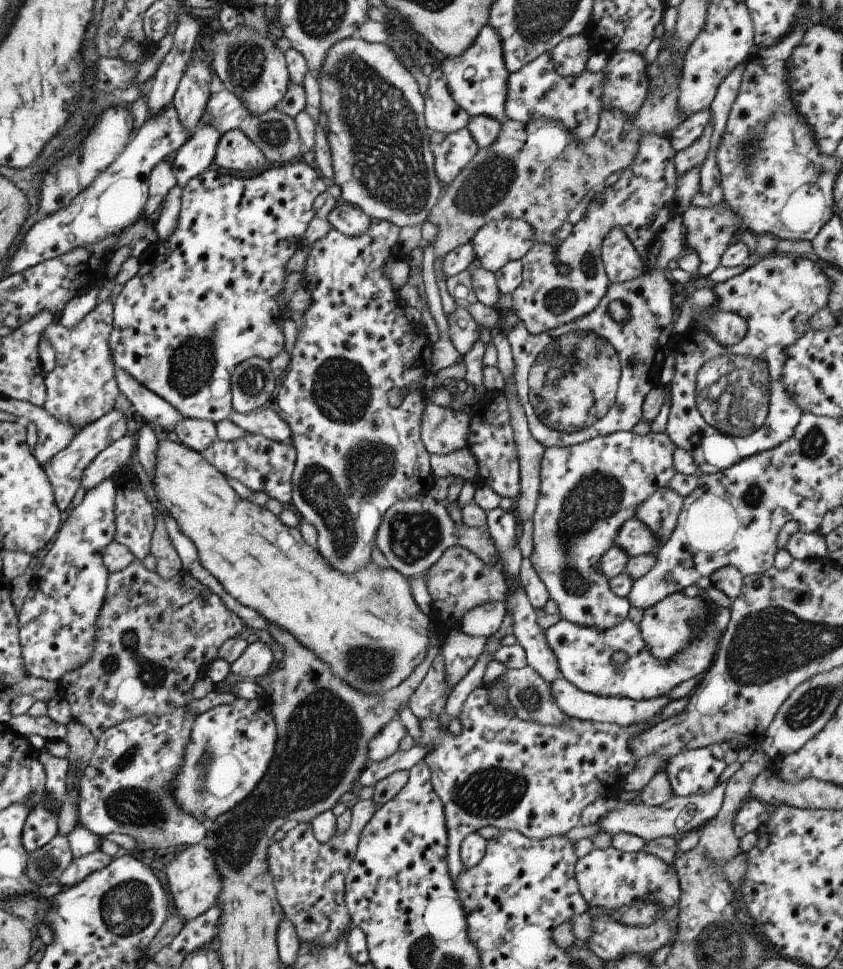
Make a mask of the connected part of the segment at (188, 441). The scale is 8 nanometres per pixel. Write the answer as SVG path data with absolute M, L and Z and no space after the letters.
M181 418L172 430L185 448L198 453L217 440L215 423L206 420Z

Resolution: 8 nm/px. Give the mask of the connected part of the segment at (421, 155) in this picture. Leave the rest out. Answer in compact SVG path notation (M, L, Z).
M359 36L335 42L315 74L320 91L319 113L327 116L325 139L329 146L333 179L339 186L339 199L357 207L370 219L387 220L397 226L419 226L425 221L431 206L437 202L442 184L433 168L429 135L425 126L423 98L415 79L385 43L365 42Z

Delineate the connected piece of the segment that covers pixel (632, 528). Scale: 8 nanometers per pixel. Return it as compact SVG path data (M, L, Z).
M630 518L619 526L612 546L621 548L628 557L634 557L657 548L659 540L655 538L655 534L651 534L651 530L643 522L639 522L637 518Z

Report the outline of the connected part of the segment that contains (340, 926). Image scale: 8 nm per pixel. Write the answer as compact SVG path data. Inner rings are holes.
M370 798L359 799L350 810L347 830L342 834L335 833L325 843L317 842L310 823L299 823L288 826L281 840L267 846L265 864L273 879L277 902L301 942L315 948L329 948L350 926L343 900L345 872L355 856L359 832L377 809L377 804Z

